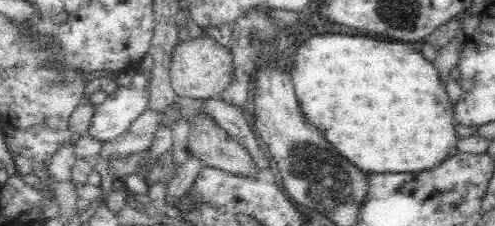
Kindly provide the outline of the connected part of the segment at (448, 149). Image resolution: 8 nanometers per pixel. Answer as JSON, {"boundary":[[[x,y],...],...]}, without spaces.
{"boundary":[[[317,34],[311,38],[301,38],[301,44],[298,47],[299,50],[294,56],[289,73],[306,120],[323,132],[323,136],[363,172],[379,174],[426,171],[435,168],[457,152],[458,142],[461,140],[456,131],[459,122],[454,119],[454,105],[451,103],[449,93],[445,90],[445,82],[441,80],[437,67],[415,48],[411,48],[407,42],[375,40],[367,36],[347,36],[347,34]]]}

